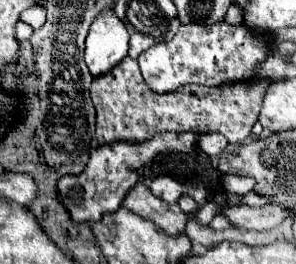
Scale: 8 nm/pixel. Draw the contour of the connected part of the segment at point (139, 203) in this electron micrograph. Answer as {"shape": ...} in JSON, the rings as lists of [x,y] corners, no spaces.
{"shape":[[[137,182],[123,200],[133,214],[139,214],[145,220],[151,220],[155,226],[165,230],[167,234],[183,232],[187,224],[187,214],[179,210],[179,204],[167,204],[159,200],[143,182]]]}

